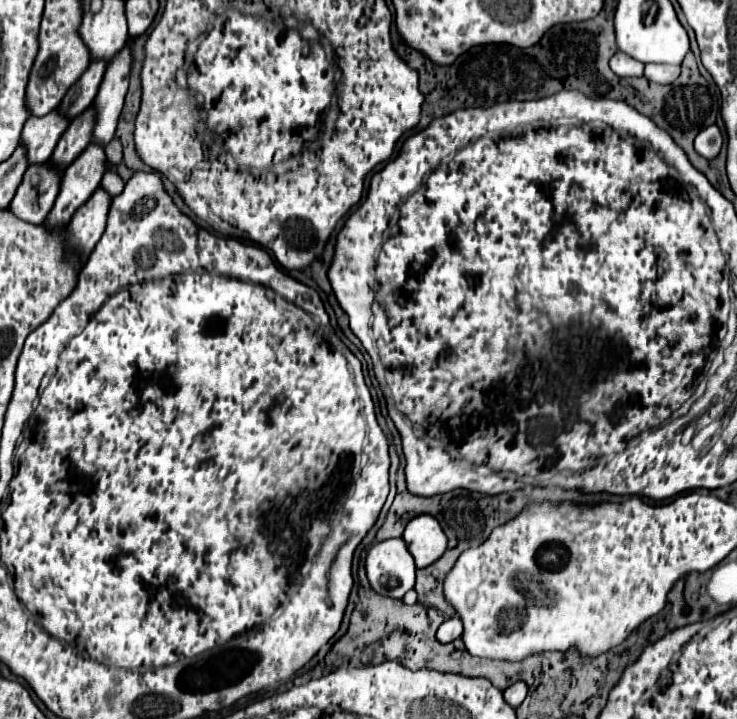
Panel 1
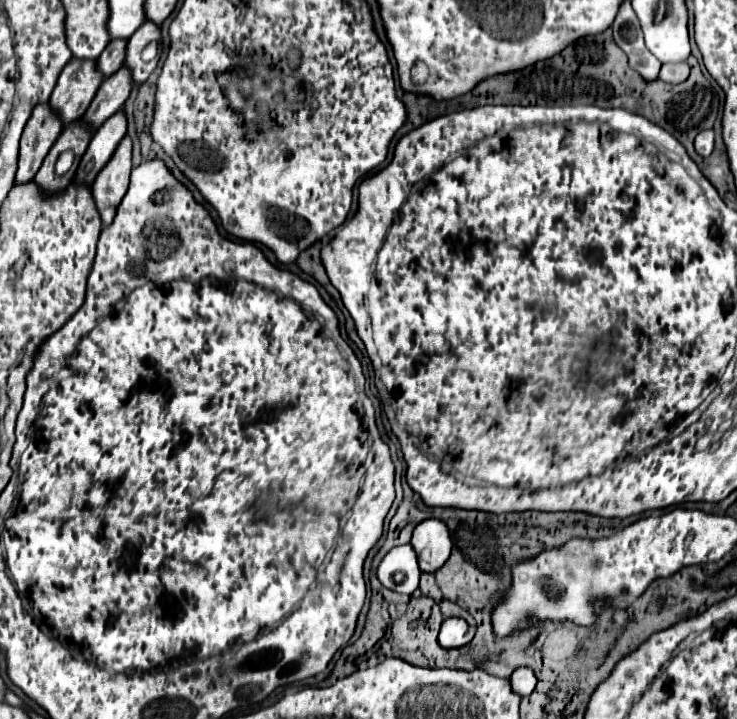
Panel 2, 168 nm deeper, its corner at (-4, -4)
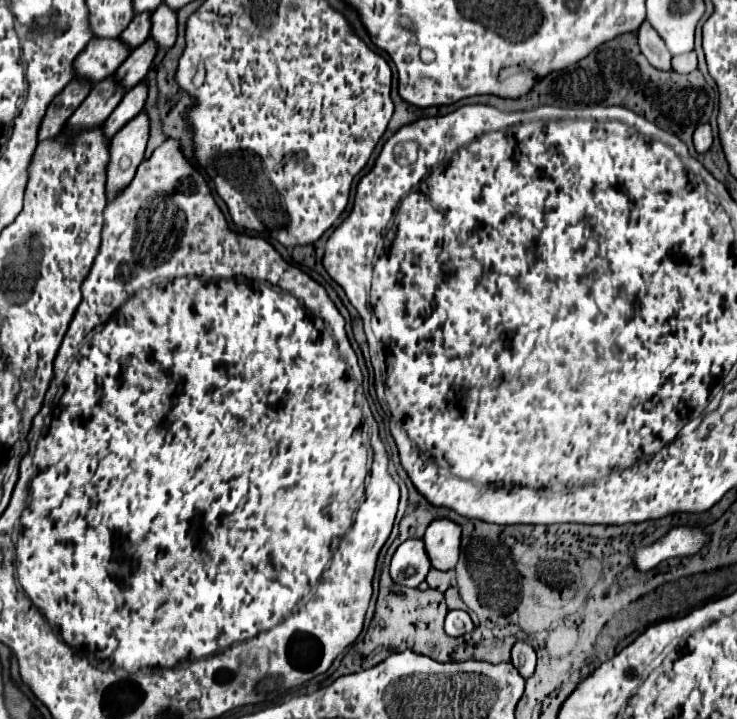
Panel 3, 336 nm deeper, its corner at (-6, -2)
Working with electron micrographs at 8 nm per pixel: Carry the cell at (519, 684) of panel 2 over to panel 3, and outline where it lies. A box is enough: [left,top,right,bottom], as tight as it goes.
[512,641,536,679]

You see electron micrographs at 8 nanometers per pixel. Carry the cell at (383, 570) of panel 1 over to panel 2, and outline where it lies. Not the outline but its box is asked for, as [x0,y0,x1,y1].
[376,545,420,595]

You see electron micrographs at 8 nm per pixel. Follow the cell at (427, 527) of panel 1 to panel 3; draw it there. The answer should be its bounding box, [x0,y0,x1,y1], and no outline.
[424,519,462,571]

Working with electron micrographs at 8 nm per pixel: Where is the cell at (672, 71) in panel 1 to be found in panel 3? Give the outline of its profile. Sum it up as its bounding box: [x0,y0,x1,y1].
[672,51,698,73]

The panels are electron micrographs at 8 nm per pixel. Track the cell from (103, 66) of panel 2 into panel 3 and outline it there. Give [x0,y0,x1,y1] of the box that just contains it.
[120,11,152,49]

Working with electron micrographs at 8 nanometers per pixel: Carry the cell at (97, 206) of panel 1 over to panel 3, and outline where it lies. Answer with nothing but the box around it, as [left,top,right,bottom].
[108,111,150,199]

